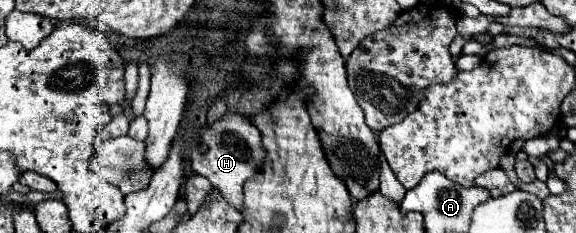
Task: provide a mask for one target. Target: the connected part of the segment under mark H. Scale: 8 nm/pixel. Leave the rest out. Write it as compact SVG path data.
M223 116L221 120L213 124L205 124L199 136L199 142L207 146L207 152L187 152L187 158L193 166L193 170L201 176L205 176L215 188L221 190L223 198L233 204L237 210L243 208L243 184L253 172L261 168L261 162L265 160L265 150L261 148L261 134L259 130L245 120L245 116Z

